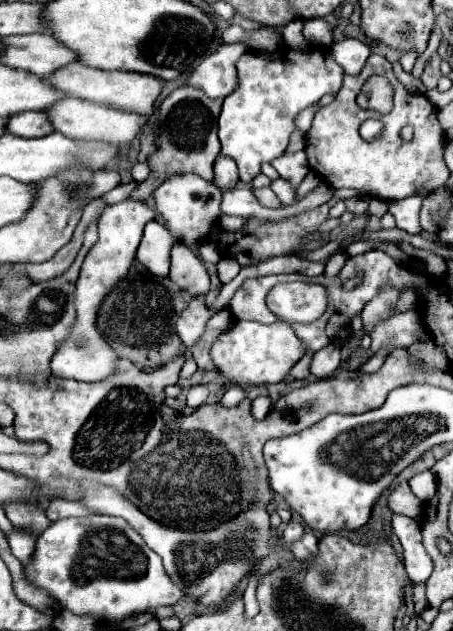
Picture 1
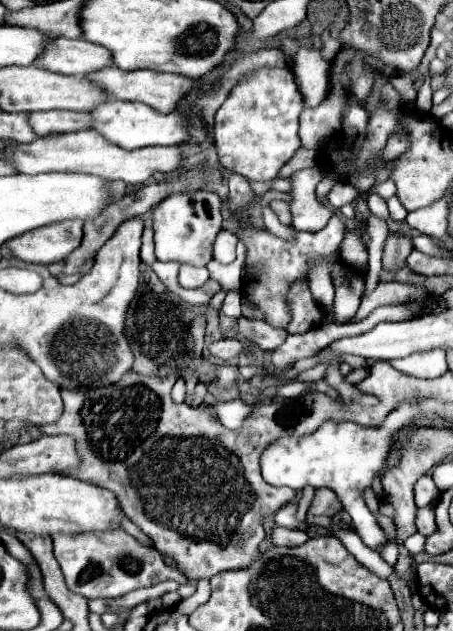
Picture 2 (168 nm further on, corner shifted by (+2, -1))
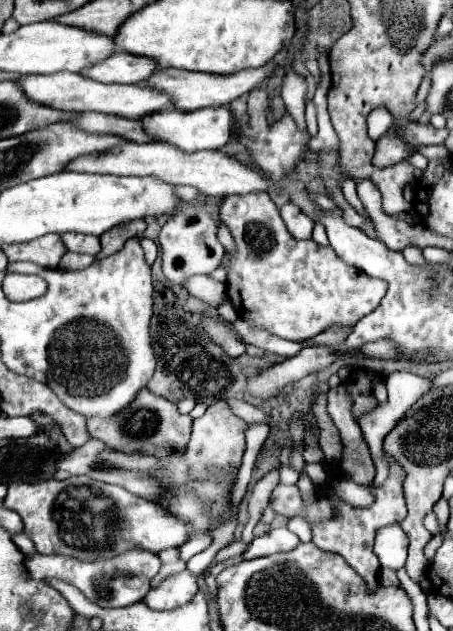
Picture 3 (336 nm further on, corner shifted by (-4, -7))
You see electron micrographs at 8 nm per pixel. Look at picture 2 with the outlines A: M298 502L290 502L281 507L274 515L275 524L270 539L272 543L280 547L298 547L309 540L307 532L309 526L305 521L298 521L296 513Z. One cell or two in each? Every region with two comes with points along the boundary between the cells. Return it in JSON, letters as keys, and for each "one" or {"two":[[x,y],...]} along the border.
{"A":{"two":[[277,526],[295,528],[306,532]]}}

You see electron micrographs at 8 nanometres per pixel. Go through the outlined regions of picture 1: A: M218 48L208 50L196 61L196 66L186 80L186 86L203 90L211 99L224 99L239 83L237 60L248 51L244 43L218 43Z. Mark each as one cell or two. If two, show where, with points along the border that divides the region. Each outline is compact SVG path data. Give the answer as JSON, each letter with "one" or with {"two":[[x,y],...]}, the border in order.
{"A":"one"}

